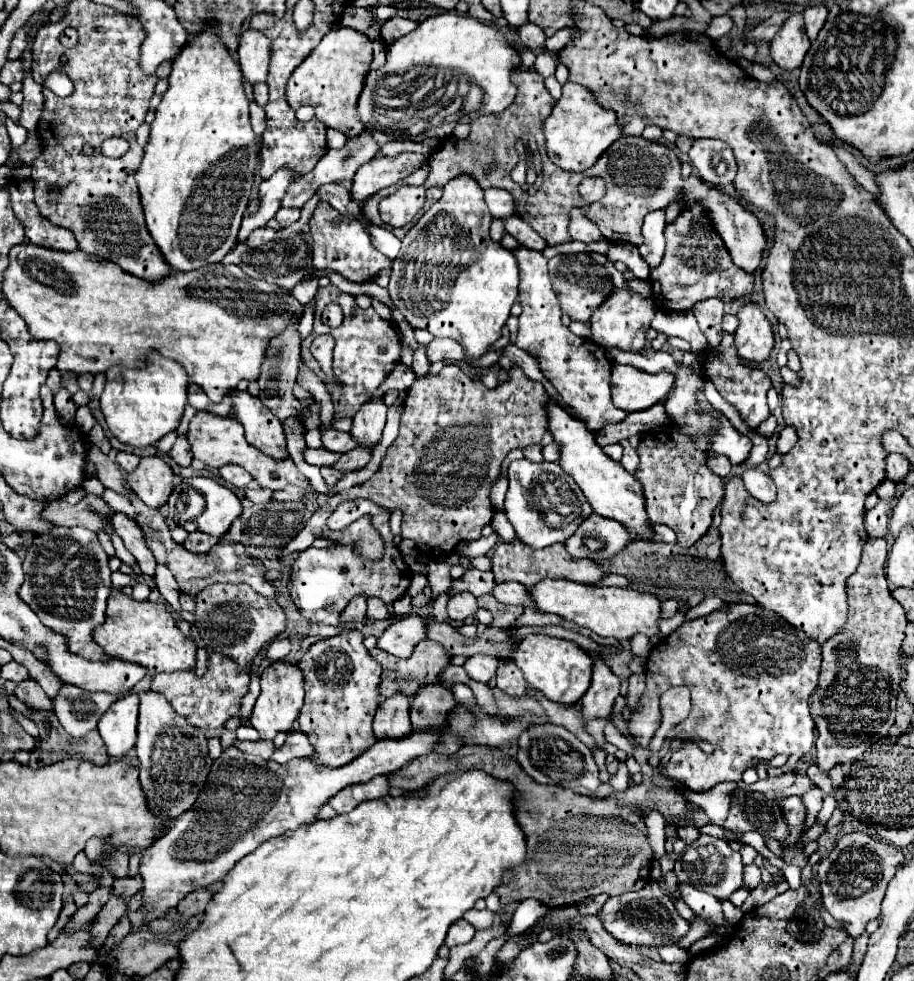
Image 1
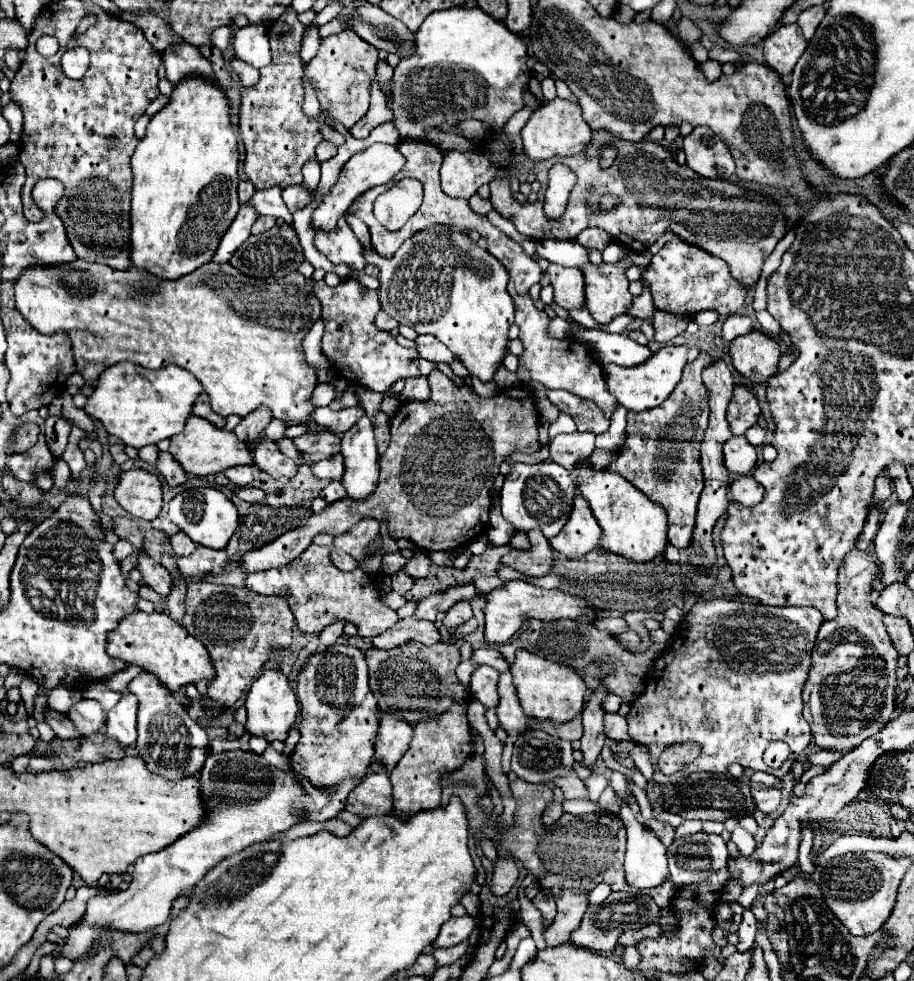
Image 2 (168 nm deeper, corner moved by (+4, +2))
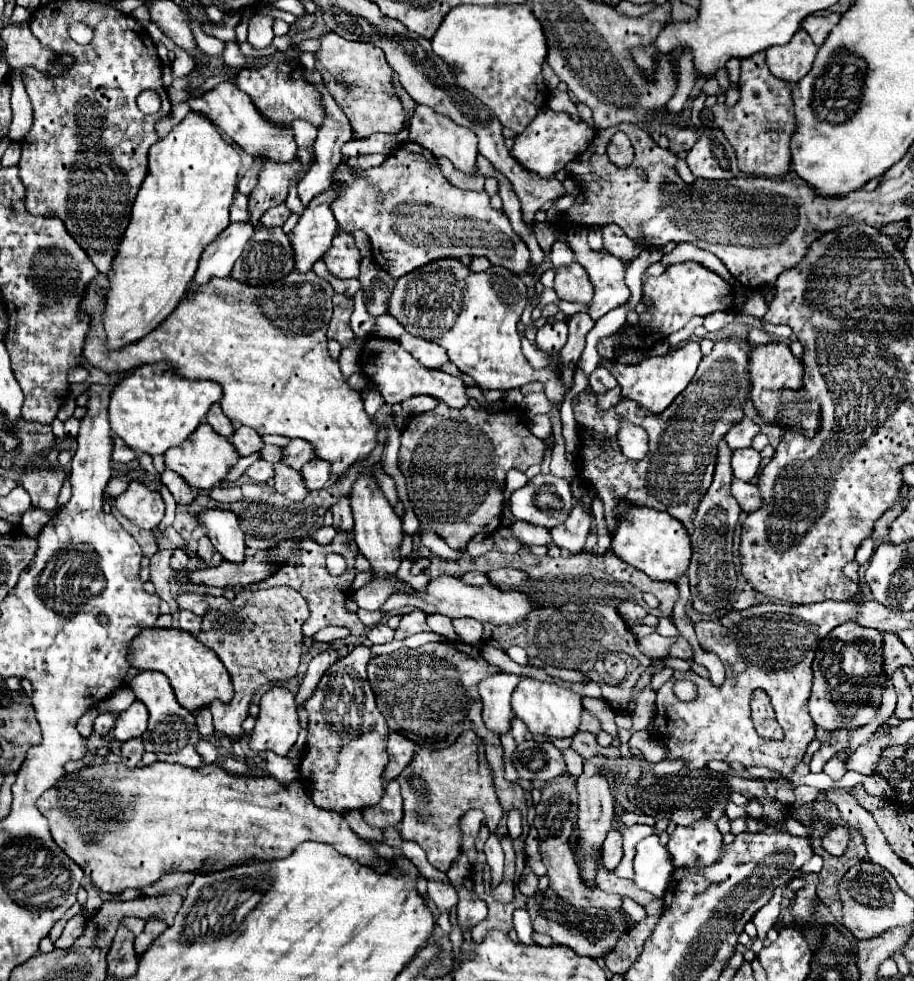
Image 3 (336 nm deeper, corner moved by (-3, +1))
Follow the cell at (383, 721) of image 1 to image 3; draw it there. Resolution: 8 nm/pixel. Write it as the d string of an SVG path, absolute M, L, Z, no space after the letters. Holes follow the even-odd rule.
M389 733L389 741L387 741L387 753L389 753L389 763L385 767L383 779L391 781L395 777L399 777L399 773L411 763L415 751L417 751L417 743L411 741L409 737L401 735L401 733Z

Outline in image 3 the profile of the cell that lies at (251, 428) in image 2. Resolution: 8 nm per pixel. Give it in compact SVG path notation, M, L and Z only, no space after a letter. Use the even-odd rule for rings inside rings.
M241 427L233 433L231 437L231 443L235 445L235 449L239 451L239 455L251 455L255 451L261 451L263 449L263 441L261 441L261 435L257 431L253 431L251 427Z

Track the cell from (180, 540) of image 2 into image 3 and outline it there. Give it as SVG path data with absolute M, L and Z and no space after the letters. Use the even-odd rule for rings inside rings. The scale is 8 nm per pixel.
M175 549L173 559L171 559L171 569L179 571L179 569L187 567L187 563L189 563L189 561L191 561L191 557L189 557L189 553L187 553L185 549Z

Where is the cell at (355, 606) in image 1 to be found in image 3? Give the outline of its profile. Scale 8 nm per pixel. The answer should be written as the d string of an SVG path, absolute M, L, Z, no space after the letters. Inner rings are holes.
M333 647L325 649L323 653L319 653L319 655L315 655L311 659L307 675L305 675L303 683L301 683L301 689L299 689L297 697L295 697L297 705L305 703L305 699L311 695L311 689L315 689L315 685L319 683L319 677L327 671L327 665L331 665L331 661L335 661L335 659L337 659L337 649L333 649Z

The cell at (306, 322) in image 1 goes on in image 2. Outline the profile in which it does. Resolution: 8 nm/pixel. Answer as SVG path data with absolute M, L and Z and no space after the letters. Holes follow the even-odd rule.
M320 432L320 434L302 434L292 440L296 448L302 454L304 464L316 464L324 458L330 458L332 454L340 452L340 436L332 432Z

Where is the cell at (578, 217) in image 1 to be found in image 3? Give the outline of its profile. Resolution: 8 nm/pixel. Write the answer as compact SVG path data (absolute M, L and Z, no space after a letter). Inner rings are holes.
M609 223L609 225L603 225L601 231L603 231L603 245L611 255L621 257L625 261L633 261L641 253L639 245L635 245L635 241L631 241L623 233L623 229L619 229L619 225Z

